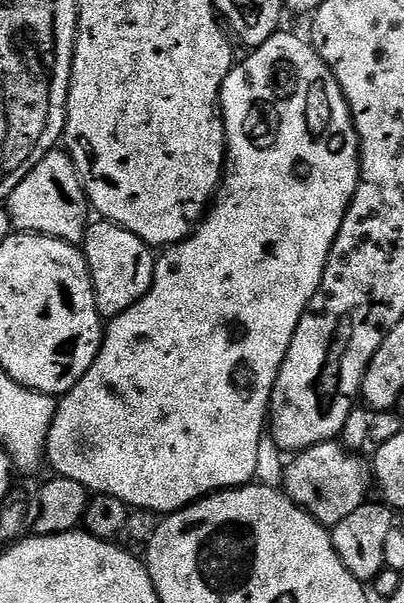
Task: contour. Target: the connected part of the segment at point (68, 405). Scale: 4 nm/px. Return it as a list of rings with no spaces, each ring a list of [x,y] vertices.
[[[279,30],[274,33],[272,38],[268,38],[268,42],[264,42],[259,48],[253,49],[249,53],[250,57],[247,60],[239,59],[234,67],[230,69],[228,78],[222,87],[222,121],[226,124],[226,166],[222,177],[221,185],[204,217],[198,227],[186,237],[180,244],[176,244],[165,249],[166,252],[157,257],[154,265],[154,281],[148,290],[148,294],[144,294],[144,298],[140,298],[140,302],[136,302],[128,310],[124,310],[124,314],[113,317],[105,325],[104,335],[102,338],[102,349],[98,351],[96,362],[92,362],[92,366],[88,370],[88,374],[84,374],[84,378],[80,378],[80,382],[76,382],[76,386],[72,391],[67,392],[65,396],[58,400],[58,413],[52,422],[52,430],[50,437],[46,443],[46,455],[48,464],[51,464],[57,475],[64,478],[72,478],[76,482],[80,482],[80,486],[84,486],[86,491],[91,494],[100,496],[111,496],[112,498],[120,498],[120,502],[124,502],[126,507],[131,510],[143,508],[146,512],[162,512],[161,514],[169,514],[171,512],[179,512],[181,508],[186,508],[190,504],[194,504],[197,500],[202,500],[205,496],[212,496],[215,492],[224,492],[227,488],[240,488],[253,481],[257,474],[257,451],[264,437],[264,429],[268,424],[268,413],[270,410],[270,399],[272,398],[272,390],[276,378],[280,374],[280,366],[284,362],[284,358],[288,354],[288,346],[292,346],[292,334],[296,334],[296,326],[300,326],[300,318],[308,310],[308,306],[312,302],[312,298],[322,287],[322,279],[324,278],[324,270],[328,262],[328,254],[332,250],[332,246],[336,242],[336,238],[340,234],[340,226],[346,217],[348,206],[352,202],[352,198],[358,189],[358,178],[360,175],[360,153],[358,151],[358,135],[354,129],[354,119],[350,117],[350,107],[344,98],[344,94],[340,90],[340,86],[336,82],[336,78],[332,74],[332,70],[328,70],[328,66],[324,62],[324,58],[320,54],[316,54],[313,44],[302,40],[298,36],[293,36],[290,32]]]

